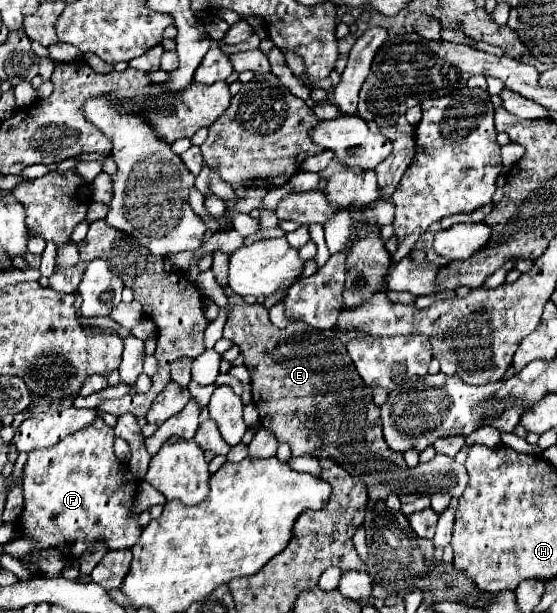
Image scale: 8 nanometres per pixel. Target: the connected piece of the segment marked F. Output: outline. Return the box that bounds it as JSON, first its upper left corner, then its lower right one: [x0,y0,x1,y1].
[17,417,143,577]

